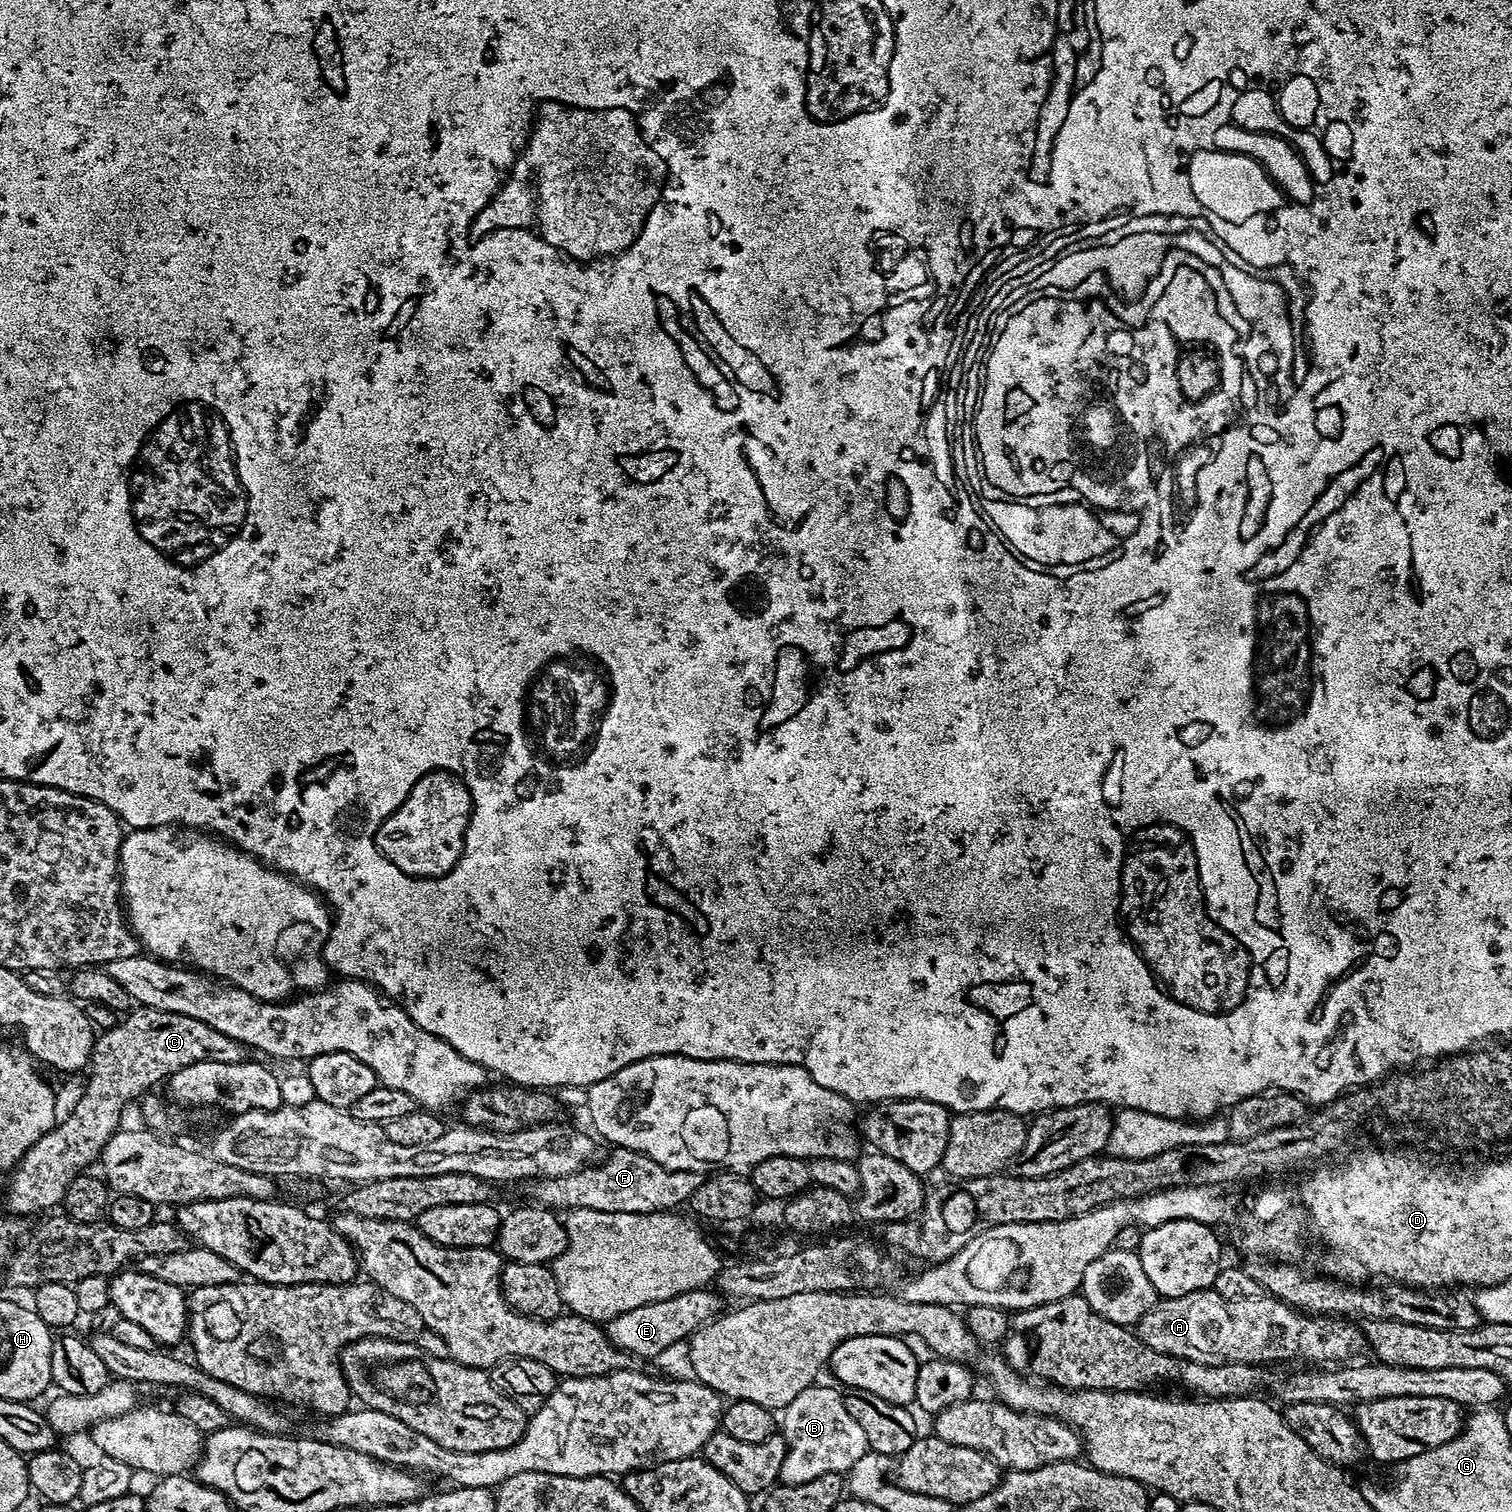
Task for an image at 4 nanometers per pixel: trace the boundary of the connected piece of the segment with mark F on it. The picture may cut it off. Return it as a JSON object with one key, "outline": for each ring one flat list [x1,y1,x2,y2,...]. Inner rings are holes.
{"outline":[[613,1147,612,1153,587,1168,580,1168,562,1178,530,1180,523,1185,524,1192,533,1205,553,1210,585,1208,599,1212,671,1212,679,1204,687,1205,694,1190,702,1186,705,1173,694,1170,670,1170,646,1154],[601,1163,601,1164,600,1164]]}

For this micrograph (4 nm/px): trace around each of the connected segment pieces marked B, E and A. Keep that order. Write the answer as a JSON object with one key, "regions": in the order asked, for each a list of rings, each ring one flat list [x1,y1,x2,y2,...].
{"regions":[[[813,1386,802,1390,794,1402,782,1410,778,1428,784,1437,786,1458,782,1458,780,1484,801,1484,818,1478,821,1474,846,1474,870,1451,866,1433,854,1422,850,1410,846,1410,844,1392,839,1387,820,1388]],[[695,1288,666,1298,662,1302,650,1302,646,1306,638,1306,635,1310,626,1310,626,1314,618,1314,618,1318,607,1321,608,1340,632,1358,660,1356,667,1348,674,1347,679,1340,687,1341,692,1333,721,1315,720,1300,722,1301,722,1296,719,1291]],[[1205,1290,1182,1294,1178,1298,1166,1296,1157,1299,1155,1306,1146,1310,1134,1331,1150,1350,1210,1366,1269,1366,1274,1360,1313,1360,1316,1366,1336,1366,1365,1351,1363,1331,1352,1325,1355,1323,1344,1318,1311,1315,1269,1294,1260,1295,1227,1300,1215,1290]]]}

